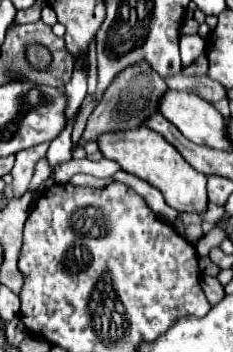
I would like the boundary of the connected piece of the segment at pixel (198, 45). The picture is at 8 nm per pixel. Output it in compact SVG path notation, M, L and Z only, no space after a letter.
M199 35L181 37L181 63L183 63L183 67L189 67L203 53L205 53L205 41Z

